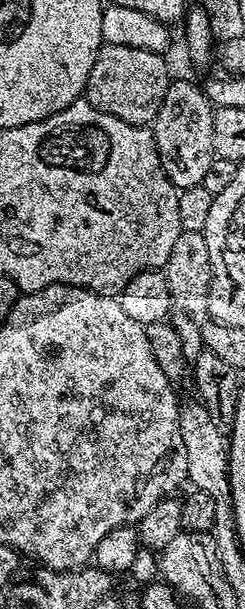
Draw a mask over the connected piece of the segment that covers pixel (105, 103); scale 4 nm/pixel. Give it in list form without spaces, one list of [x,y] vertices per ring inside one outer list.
[[[104,43],[97,53],[97,61],[93,61],[93,69],[89,69],[87,103],[93,105],[93,109],[101,109],[101,113],[109,113],[109,117],[129,121],[129,125],[146,127],[154,123],[161,101],[165,101],[165,89],[169,89],[173,78],[163,58],[157,51]]]

